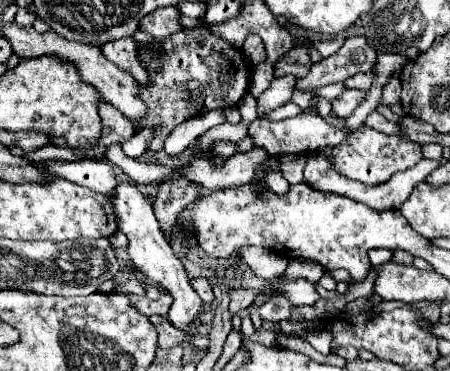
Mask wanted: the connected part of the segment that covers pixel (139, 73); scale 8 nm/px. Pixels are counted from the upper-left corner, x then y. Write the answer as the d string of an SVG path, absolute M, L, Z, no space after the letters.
M132 36L102 44L100 48L102 48L102 52L104 52L104 56L108 60L116 62L120 68L128 71L139 84L146 85L149 83L148 73L140 65L136 57L138 44L134 42Z

